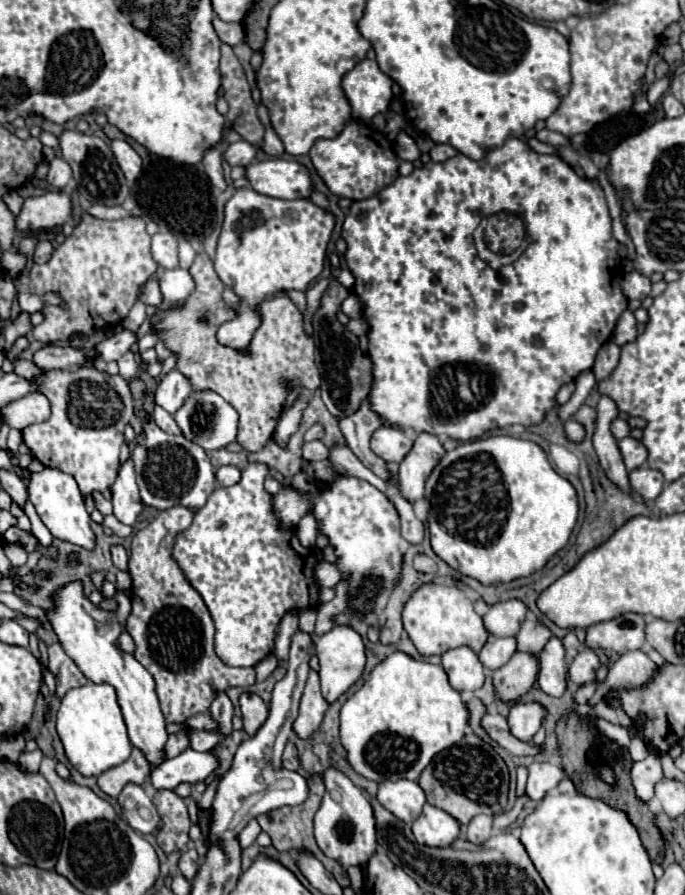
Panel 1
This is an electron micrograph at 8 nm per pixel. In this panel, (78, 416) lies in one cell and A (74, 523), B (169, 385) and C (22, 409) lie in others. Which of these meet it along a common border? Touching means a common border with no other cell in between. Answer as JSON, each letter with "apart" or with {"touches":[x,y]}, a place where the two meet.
{"A":{"touches":[70,475]},"B":"apart","C":{"touches":[50,411]}}

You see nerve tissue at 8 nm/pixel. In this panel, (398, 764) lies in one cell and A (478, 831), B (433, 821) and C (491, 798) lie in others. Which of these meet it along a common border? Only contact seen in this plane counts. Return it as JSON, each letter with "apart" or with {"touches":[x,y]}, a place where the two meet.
{"A":"apart","B":"apart","C":{"touches":[440,751]}}

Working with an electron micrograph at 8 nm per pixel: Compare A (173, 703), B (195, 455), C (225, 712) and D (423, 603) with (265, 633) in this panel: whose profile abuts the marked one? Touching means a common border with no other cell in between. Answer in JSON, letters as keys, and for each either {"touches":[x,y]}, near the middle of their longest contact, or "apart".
{"A":{"touches":[184,572]},"B":{"touches":[206,500]},"C":"apart","D":"apart"}

